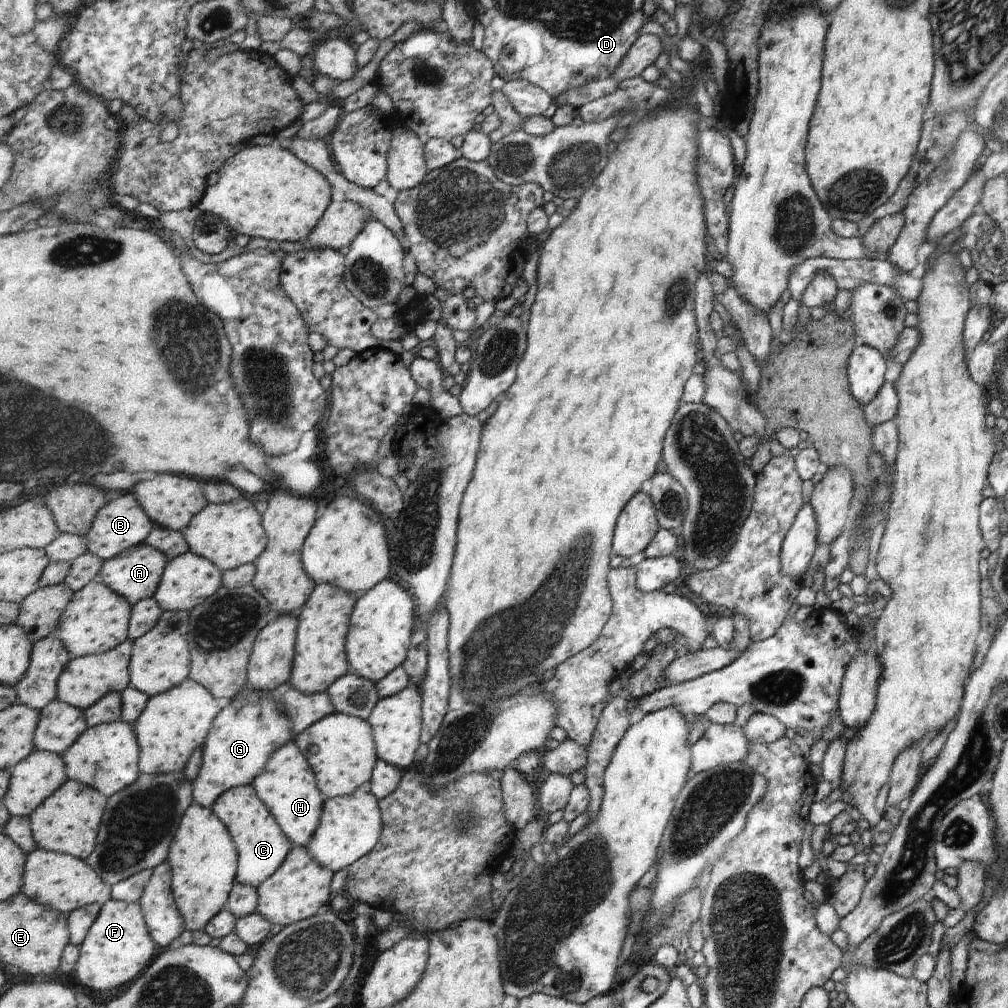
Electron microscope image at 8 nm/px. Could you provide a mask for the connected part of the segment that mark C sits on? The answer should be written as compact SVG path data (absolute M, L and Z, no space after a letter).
M254 785L241 786L227 790L217 798L212 809L215 814L228 826L229 832L236 842L240 857L236 882L258 887L269 880L281 868L285 859L295 845L277 822L272 811L260 799Z

